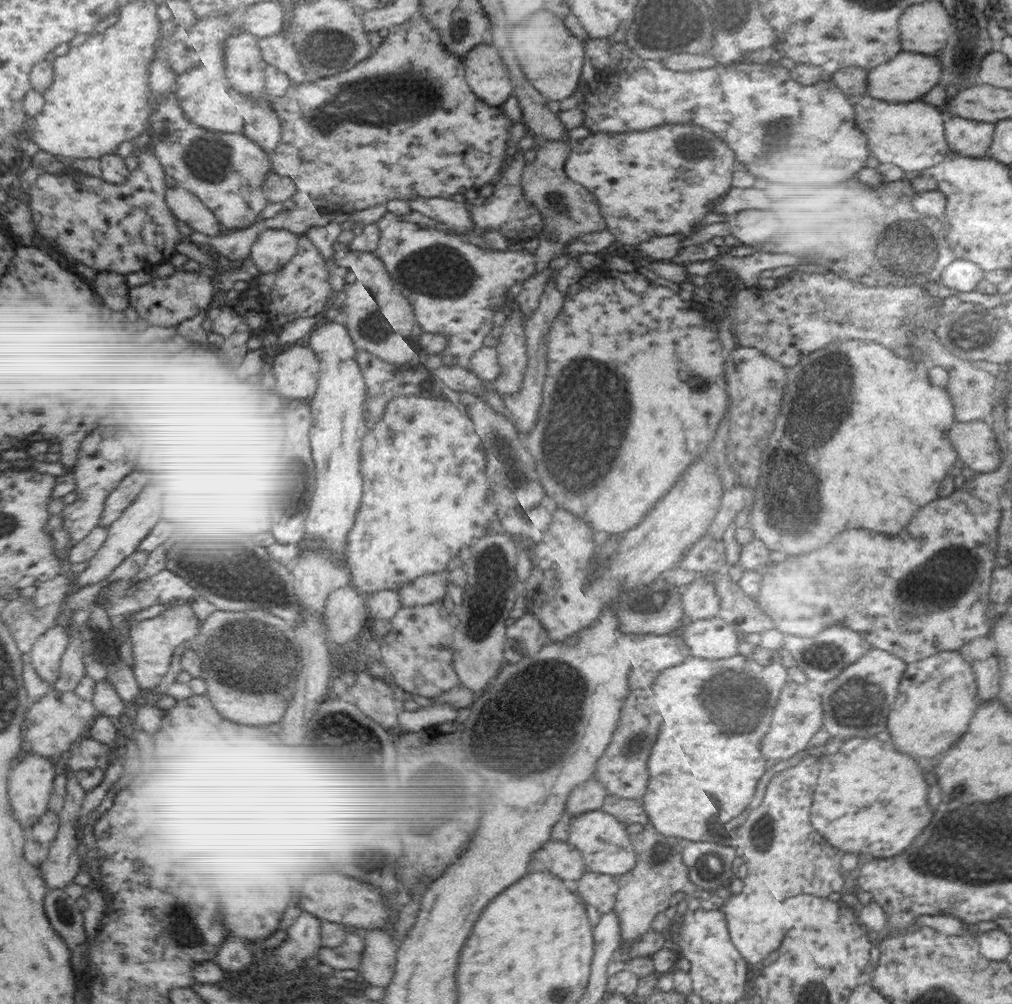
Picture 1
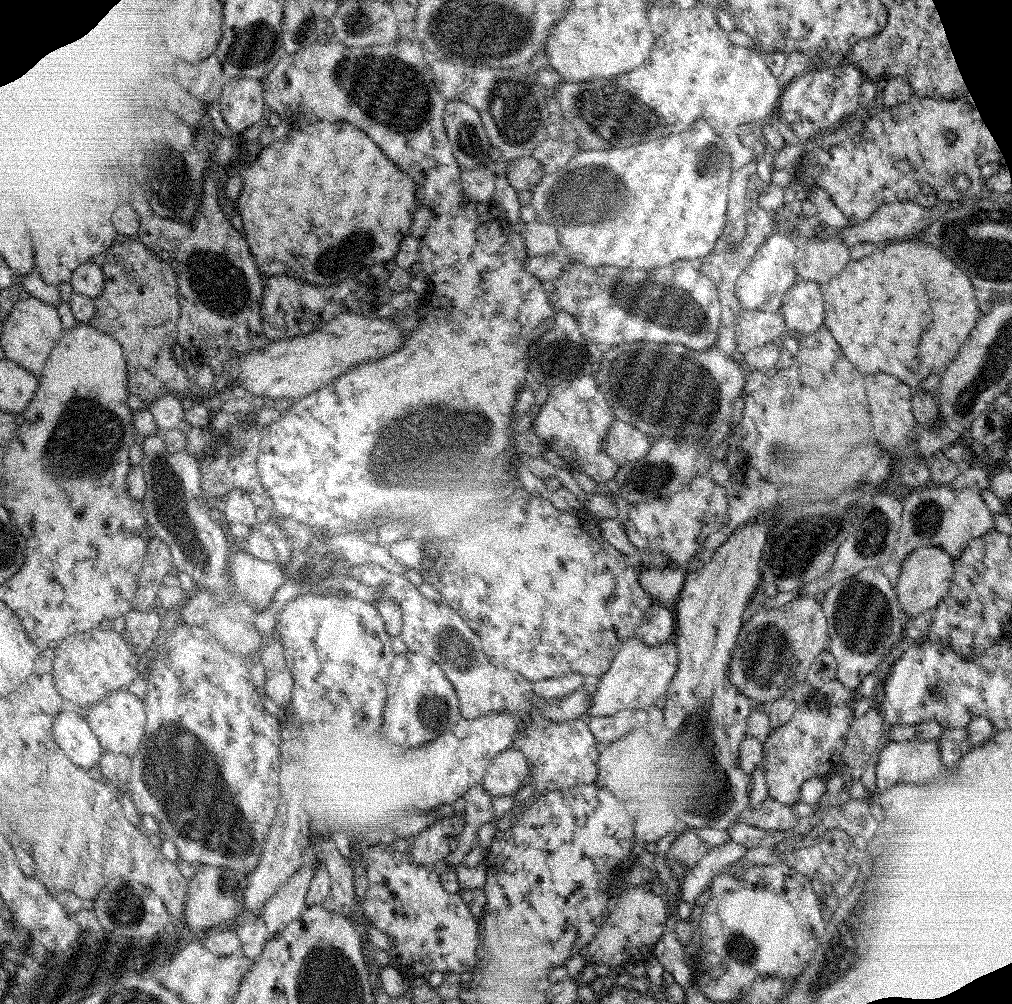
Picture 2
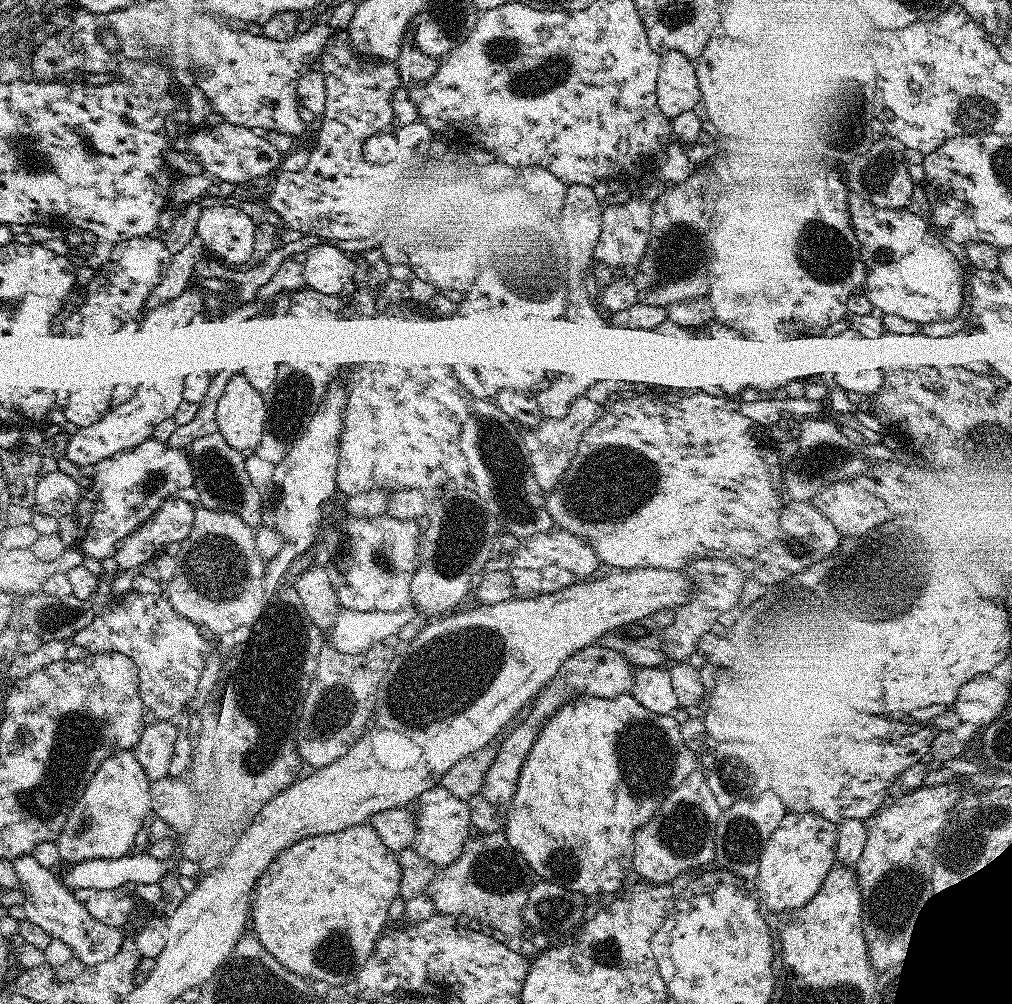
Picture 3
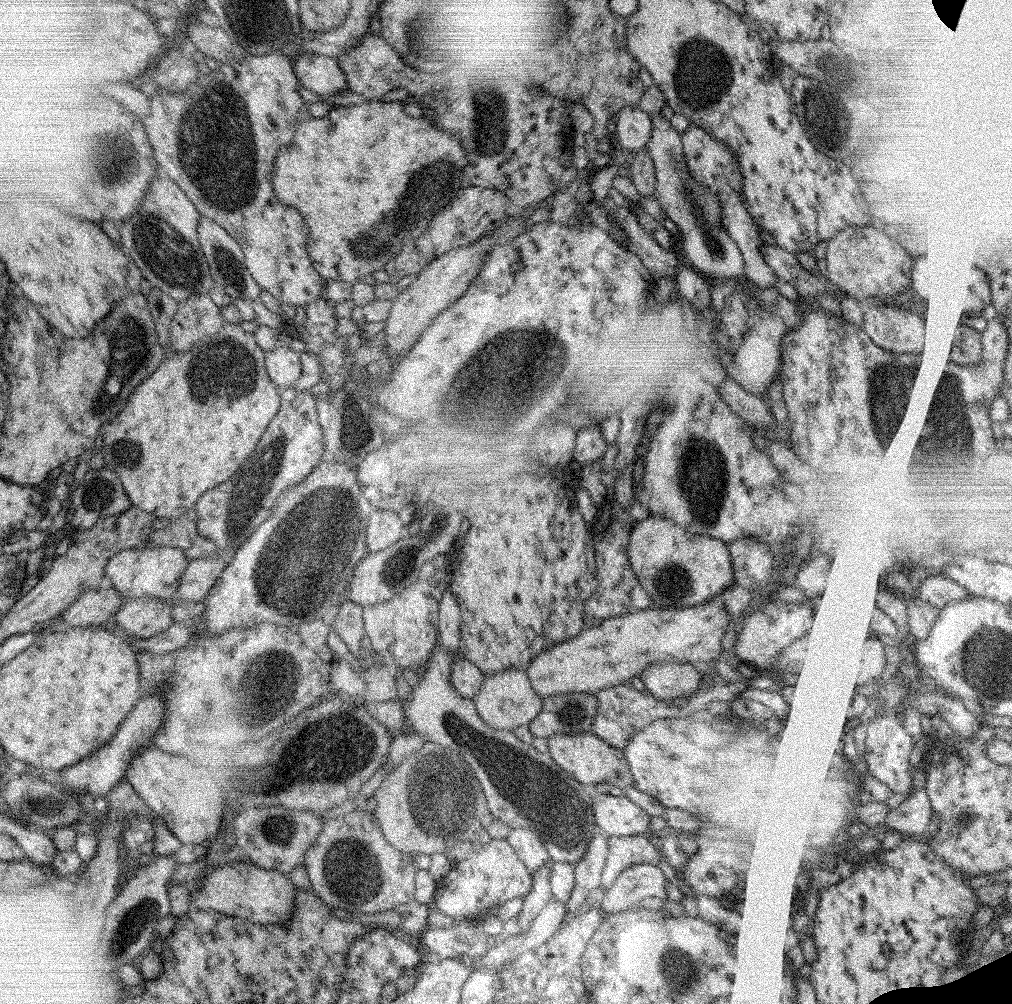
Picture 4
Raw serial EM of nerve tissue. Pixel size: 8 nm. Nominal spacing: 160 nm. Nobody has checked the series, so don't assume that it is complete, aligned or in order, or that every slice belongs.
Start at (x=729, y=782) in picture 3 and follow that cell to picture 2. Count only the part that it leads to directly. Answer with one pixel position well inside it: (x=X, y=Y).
(x=463, y=123)

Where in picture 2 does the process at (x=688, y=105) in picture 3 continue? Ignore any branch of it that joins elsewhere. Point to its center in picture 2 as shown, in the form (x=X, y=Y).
(x=118, y=724)

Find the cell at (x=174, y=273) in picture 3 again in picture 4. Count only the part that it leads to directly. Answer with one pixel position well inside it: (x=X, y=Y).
(x=644, y=880)

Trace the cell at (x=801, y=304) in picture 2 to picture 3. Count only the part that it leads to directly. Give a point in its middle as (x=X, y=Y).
(x=397, y=827)

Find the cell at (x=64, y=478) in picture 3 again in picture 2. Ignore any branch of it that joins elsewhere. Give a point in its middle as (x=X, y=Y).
(x=899, y=800)

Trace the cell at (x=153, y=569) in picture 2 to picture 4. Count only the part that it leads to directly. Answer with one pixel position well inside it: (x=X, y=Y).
(x=784, y=265)

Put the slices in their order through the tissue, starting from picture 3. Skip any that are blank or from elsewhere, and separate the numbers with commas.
3, 1, 4, 2

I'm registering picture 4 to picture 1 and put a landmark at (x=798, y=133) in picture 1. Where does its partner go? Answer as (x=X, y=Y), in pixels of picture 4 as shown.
(x=697, y=45)

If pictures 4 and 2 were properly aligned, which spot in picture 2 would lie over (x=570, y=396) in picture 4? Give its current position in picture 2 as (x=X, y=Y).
(x=386, y=516)

